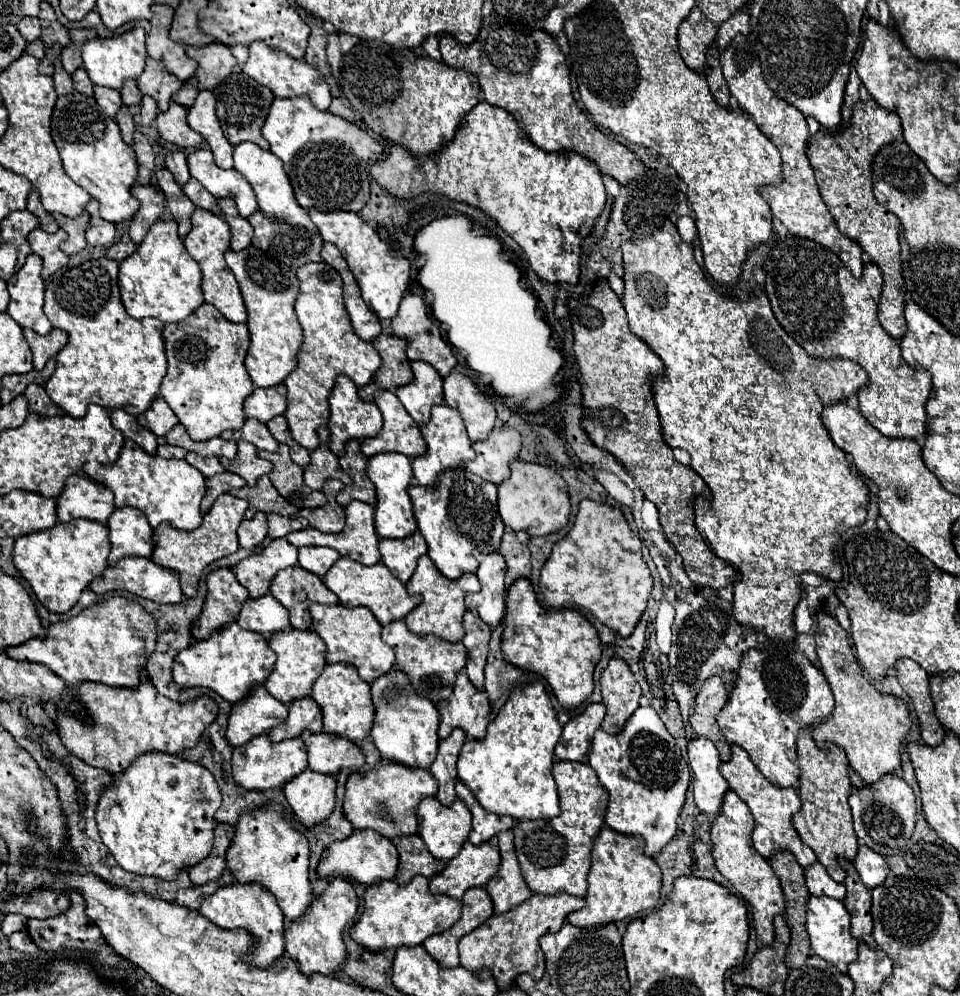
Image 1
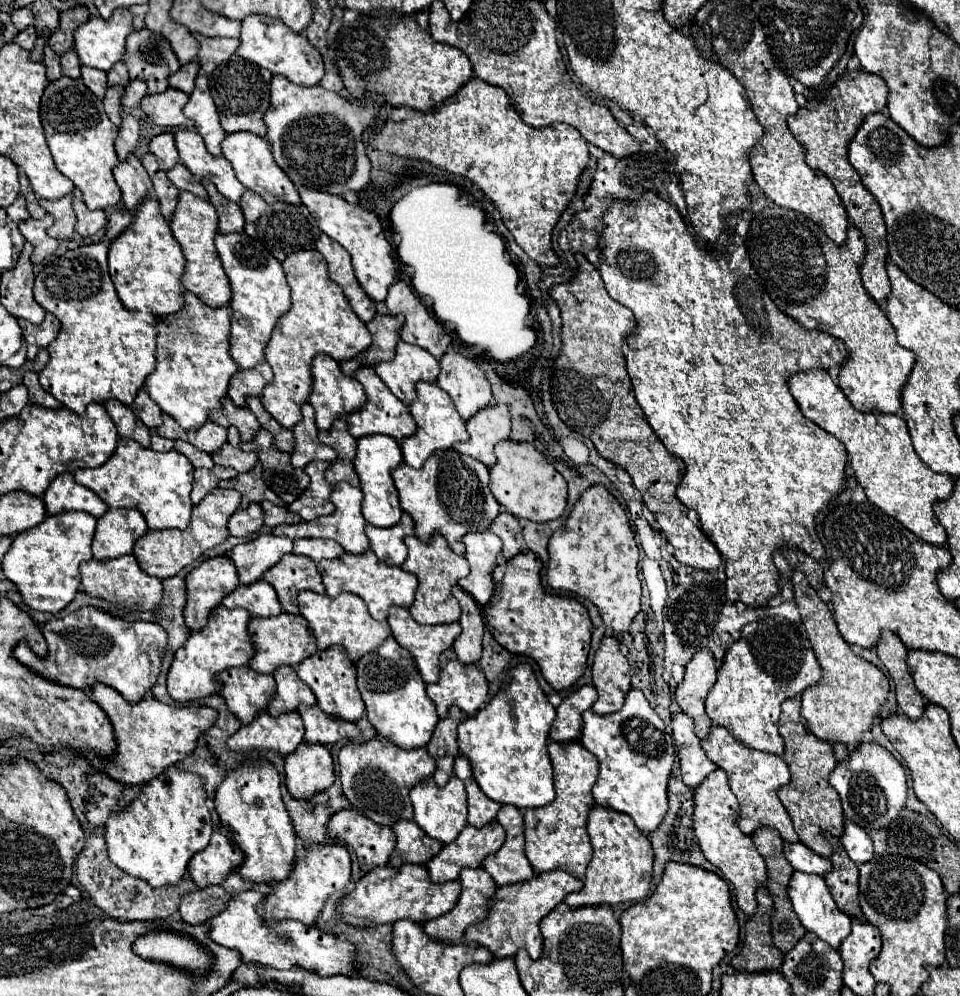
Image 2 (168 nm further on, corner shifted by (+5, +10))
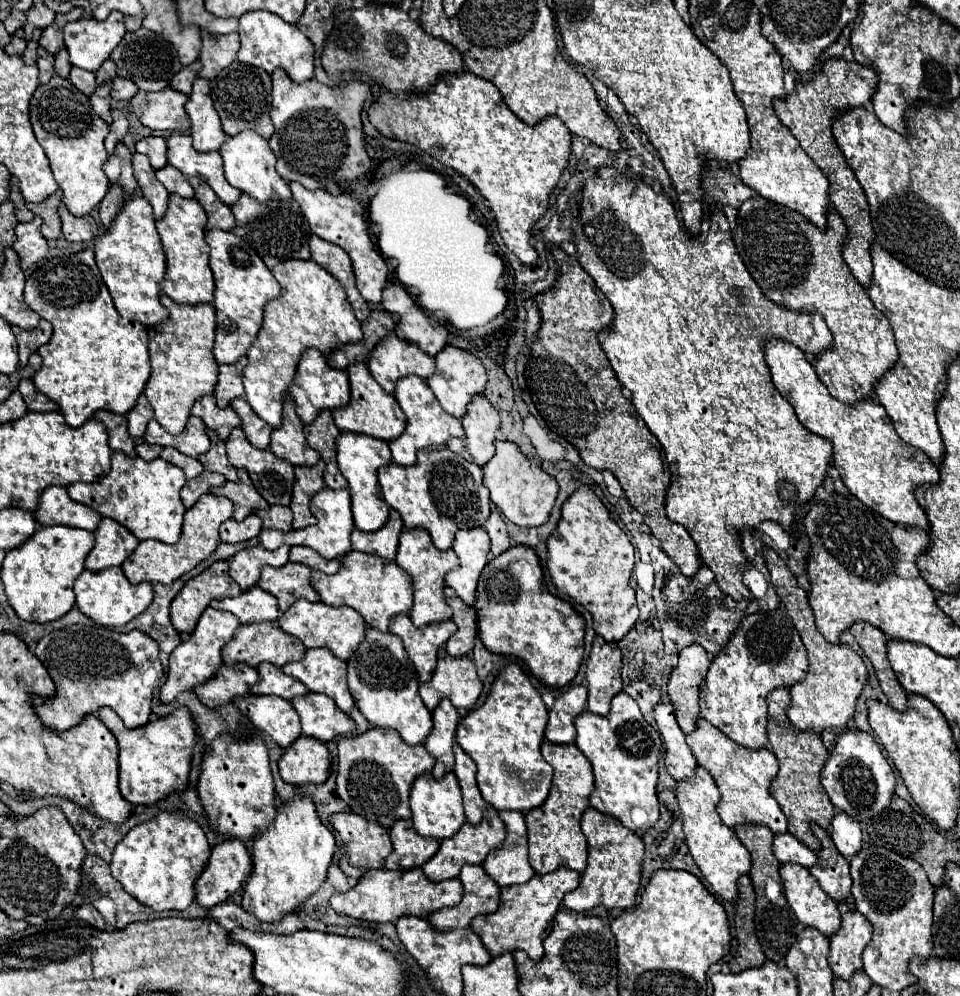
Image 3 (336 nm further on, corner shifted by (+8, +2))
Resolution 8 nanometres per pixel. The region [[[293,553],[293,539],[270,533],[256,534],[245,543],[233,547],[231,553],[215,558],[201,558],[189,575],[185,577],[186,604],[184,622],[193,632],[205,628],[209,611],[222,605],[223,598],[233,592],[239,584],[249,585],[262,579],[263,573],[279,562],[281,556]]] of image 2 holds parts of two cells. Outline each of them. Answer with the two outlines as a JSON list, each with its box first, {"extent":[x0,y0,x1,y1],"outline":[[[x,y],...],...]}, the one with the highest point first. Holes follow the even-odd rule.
[{"extent":[229,533,293,584],"outline":[[[270,533],[256,534],[233,547],[229,556],[235,564],[241,584],[262,579],[263,573],[279,562],[281,556],[293,553],[293,539]]]},{"extent":[184,555,239,632],"outline":[[[229,555],[216,556],[215,558],[201,558],[195,567],[191,569],[189,575],[185,577],[186,604],[184,609],[184,622],[189,630],[193,632],[205,628],[207,625],[209,611],[216,606],[222,605],[223,598],[233,592],[239,586],[235,564]]]}]

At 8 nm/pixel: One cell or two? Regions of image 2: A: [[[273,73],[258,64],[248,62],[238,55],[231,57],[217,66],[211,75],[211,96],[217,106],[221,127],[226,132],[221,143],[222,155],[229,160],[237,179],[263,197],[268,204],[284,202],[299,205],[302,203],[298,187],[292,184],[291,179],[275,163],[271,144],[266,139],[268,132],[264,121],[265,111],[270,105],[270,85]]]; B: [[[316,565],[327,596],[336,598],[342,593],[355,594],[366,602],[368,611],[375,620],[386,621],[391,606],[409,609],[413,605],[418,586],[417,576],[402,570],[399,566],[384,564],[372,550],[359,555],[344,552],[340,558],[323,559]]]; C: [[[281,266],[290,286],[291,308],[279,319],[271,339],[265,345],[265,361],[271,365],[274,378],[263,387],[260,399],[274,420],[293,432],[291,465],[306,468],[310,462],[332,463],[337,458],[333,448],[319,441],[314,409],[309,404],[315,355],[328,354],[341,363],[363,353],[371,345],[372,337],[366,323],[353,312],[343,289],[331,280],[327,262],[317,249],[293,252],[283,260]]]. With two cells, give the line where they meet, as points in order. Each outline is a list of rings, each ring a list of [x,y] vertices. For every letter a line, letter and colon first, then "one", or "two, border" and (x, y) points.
A: two, border (226, 135), (232, 131), (245, 130), (265, 137)
B: one
C: two, border (308, 401), (305, 401), (300, 406), (301, 417), (292, 429)

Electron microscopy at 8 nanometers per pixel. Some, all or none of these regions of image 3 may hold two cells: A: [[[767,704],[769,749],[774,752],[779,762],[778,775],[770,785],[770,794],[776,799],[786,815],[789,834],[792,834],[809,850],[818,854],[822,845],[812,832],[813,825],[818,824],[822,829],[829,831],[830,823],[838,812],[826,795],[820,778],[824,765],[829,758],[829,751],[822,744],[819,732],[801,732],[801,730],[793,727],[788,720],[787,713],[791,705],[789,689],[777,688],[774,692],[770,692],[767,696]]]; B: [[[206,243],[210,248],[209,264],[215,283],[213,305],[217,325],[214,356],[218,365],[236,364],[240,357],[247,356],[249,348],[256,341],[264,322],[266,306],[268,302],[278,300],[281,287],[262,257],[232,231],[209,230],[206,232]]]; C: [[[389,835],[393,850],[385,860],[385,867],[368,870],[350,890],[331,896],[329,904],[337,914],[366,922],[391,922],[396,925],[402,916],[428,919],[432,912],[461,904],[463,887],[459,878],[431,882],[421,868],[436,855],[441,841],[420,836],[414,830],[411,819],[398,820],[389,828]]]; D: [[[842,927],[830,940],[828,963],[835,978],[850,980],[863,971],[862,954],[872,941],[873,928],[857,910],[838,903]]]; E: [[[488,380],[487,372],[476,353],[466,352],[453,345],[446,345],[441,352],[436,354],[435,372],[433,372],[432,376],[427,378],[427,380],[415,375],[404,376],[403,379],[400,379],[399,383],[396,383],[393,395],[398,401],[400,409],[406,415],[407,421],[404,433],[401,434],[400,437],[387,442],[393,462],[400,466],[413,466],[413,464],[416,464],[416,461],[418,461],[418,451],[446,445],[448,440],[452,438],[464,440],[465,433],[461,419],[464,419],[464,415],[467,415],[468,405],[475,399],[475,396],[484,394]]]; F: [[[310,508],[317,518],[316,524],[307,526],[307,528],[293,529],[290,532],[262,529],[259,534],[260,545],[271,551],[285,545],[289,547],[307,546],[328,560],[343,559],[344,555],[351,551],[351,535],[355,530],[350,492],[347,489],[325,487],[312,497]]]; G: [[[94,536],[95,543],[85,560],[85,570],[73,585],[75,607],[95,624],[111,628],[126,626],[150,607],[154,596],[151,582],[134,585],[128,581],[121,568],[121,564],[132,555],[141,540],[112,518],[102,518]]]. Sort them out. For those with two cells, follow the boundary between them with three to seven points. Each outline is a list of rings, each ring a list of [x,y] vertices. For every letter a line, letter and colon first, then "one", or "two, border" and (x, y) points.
A: one
B: one
C: two, border (384, 867), (393, 870), (420, 867)
D: one
E: two, border (425, 380), (425, 383), (439, 404), (449, 414), (460, 419)
F: one
G: two, border (120, 566), (105, 567), (98, 571), (85, 569)

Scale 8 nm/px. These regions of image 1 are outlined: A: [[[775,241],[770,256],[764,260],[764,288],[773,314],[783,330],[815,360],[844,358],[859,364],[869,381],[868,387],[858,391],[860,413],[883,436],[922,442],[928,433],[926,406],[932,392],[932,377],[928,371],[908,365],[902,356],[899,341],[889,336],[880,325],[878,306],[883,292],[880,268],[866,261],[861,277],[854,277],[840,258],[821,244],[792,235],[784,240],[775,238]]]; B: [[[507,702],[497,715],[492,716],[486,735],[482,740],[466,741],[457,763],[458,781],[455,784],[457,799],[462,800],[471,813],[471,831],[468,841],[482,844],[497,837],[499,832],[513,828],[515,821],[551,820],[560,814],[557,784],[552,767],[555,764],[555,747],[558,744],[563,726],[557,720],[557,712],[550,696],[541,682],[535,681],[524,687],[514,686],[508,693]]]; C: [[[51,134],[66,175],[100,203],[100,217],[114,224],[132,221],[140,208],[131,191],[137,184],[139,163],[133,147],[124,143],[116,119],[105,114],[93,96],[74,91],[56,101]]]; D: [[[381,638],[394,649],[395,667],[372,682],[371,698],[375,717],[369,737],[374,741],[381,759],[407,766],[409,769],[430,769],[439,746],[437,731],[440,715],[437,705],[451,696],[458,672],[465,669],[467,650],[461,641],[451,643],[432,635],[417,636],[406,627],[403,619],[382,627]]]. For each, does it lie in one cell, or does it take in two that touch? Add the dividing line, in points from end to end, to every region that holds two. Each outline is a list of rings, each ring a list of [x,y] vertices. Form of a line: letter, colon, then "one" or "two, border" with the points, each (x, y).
A: one
B: two, border (458, 780), (467, 787), (475, 799), (487, 811), (510, 815), (515, 820)
C: one
D: two, border (394, 668), (399, 669), (406, 676), (411, 687), (419, 695), (436, 705)

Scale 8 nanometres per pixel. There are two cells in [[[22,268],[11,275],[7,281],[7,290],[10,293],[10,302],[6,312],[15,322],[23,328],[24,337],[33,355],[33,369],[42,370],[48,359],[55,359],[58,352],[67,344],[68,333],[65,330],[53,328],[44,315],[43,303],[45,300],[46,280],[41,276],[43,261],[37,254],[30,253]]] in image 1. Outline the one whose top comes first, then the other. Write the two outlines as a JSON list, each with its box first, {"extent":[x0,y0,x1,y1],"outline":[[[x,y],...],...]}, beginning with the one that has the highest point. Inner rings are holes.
[{"extent":[6,253,52,336],"outline":[[[30,253],[22,268],[7,281],[10,302],[6,312],[23,329],[30,328],[41,336],[52,332],[52,324],[44,315],[46,280],[41,276],[43,261]]]},{"extent":[23,328,68,370],"outline":[[[30,328],[23,329],[24,337],[33,355],[33,369],[42,370],[48,359],[55,359],[58,352],[67,344],[68,333],[53,328],[48,335],[41,336]]]}]

